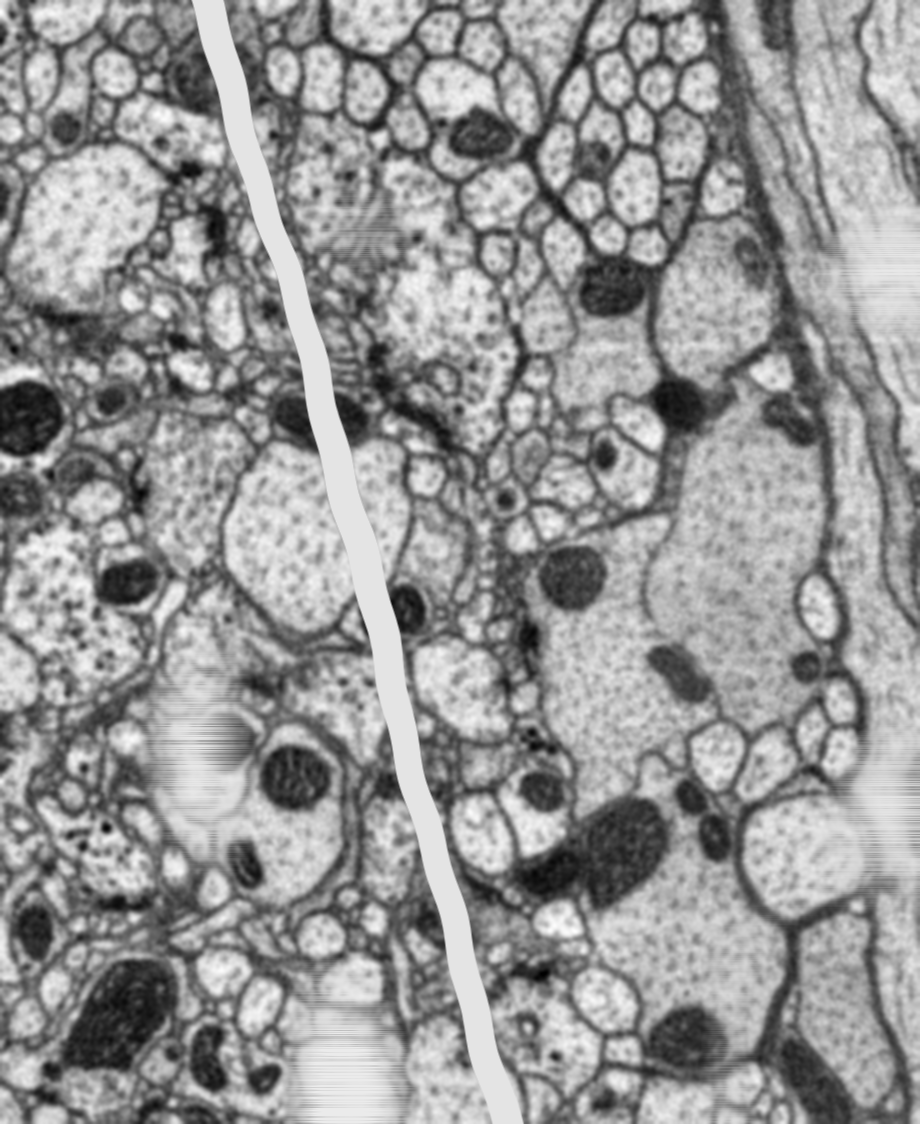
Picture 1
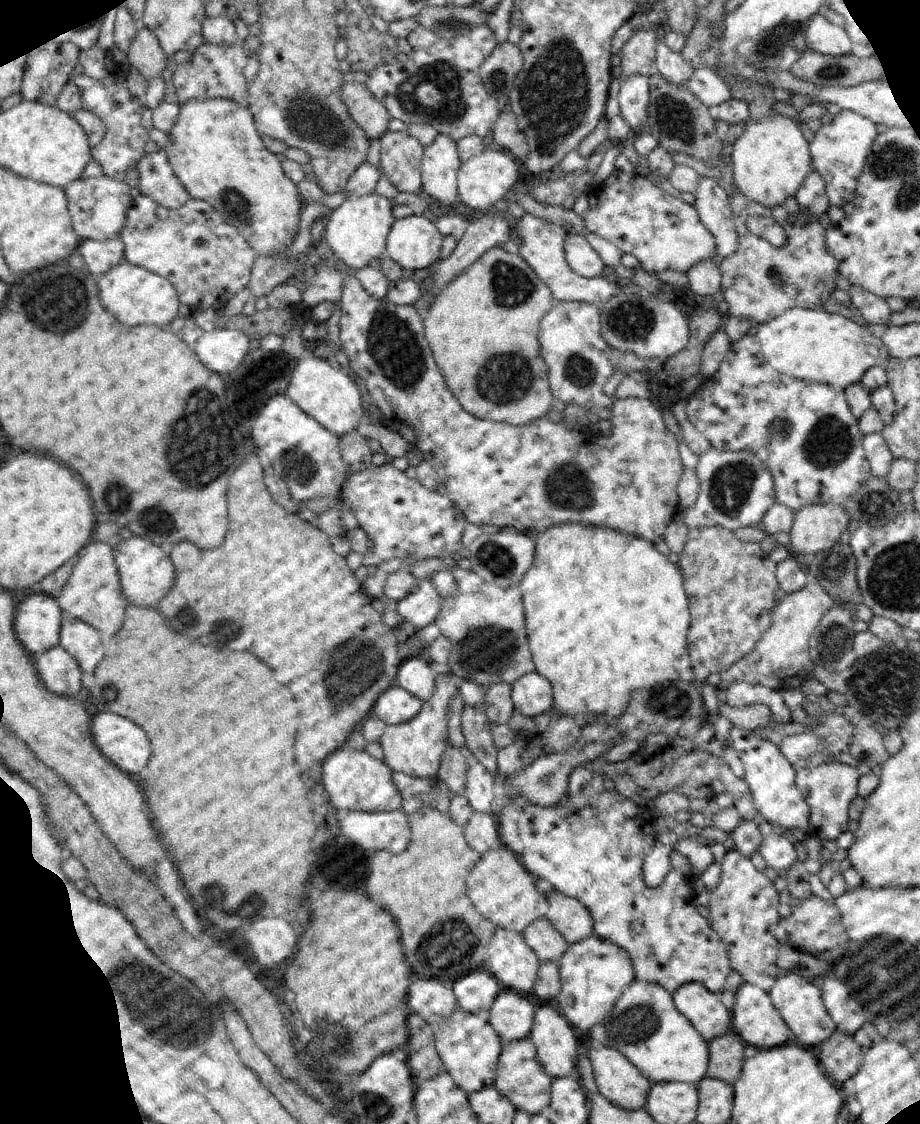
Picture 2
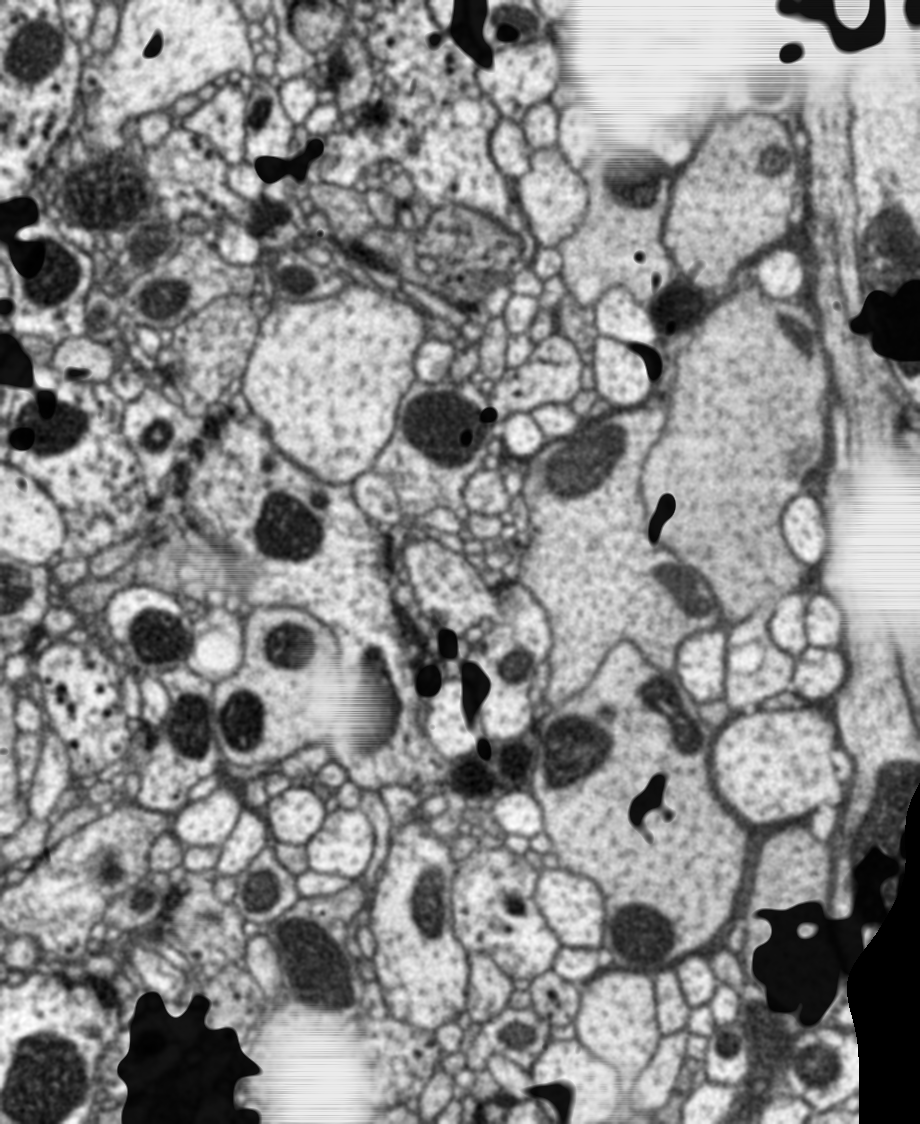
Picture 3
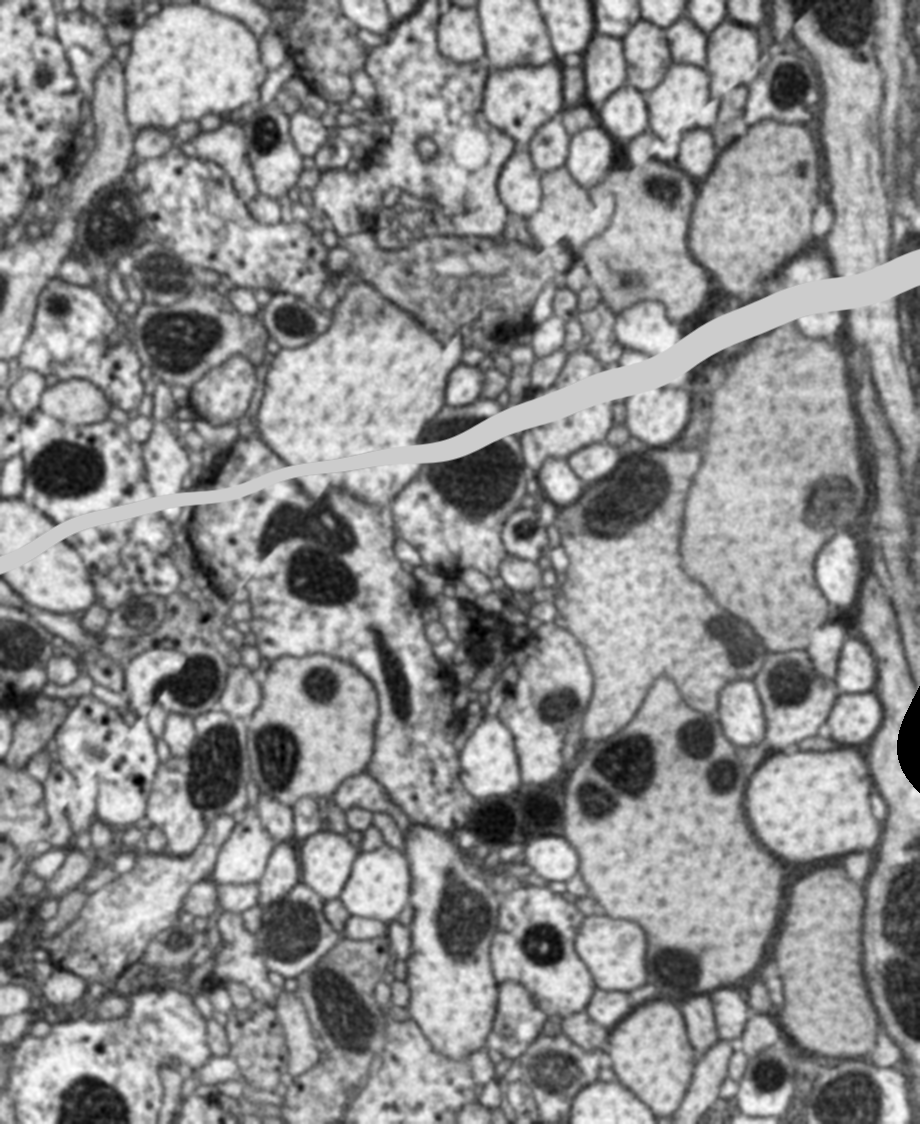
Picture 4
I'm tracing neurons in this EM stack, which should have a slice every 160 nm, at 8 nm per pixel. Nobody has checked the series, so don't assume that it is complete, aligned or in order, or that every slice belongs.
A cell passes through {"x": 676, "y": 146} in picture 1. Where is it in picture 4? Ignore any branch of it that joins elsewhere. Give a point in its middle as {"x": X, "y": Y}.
{"x": 732, "y": 49}

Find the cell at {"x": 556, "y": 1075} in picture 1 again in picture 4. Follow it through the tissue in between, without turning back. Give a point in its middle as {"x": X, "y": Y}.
{"x": 534, "y": 945}

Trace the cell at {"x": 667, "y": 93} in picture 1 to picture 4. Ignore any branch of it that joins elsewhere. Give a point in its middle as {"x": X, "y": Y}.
{"x": 706, "y": 6}

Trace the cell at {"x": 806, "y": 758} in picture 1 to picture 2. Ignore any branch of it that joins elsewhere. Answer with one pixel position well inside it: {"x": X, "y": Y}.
{"x": 81, "y": 640}

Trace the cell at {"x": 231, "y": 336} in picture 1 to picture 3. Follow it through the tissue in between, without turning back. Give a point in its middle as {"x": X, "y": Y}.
{"x": 269, "y": 132}

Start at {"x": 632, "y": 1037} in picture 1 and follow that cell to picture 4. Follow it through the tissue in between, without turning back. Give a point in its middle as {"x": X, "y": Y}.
{"x": 608, "y": 1008}

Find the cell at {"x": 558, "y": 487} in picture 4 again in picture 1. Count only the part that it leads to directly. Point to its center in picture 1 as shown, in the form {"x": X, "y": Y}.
{"x": 520, "y": 537}

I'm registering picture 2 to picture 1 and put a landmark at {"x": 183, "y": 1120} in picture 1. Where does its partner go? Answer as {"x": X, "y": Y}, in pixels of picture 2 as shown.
{"x": 460, "y": 14}

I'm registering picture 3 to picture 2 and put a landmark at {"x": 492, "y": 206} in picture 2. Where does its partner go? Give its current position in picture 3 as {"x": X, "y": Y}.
{"x": 206, "y": 804}

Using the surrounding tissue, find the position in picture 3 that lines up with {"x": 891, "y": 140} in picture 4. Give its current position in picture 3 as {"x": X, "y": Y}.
{"x": 875, "y": 124}

